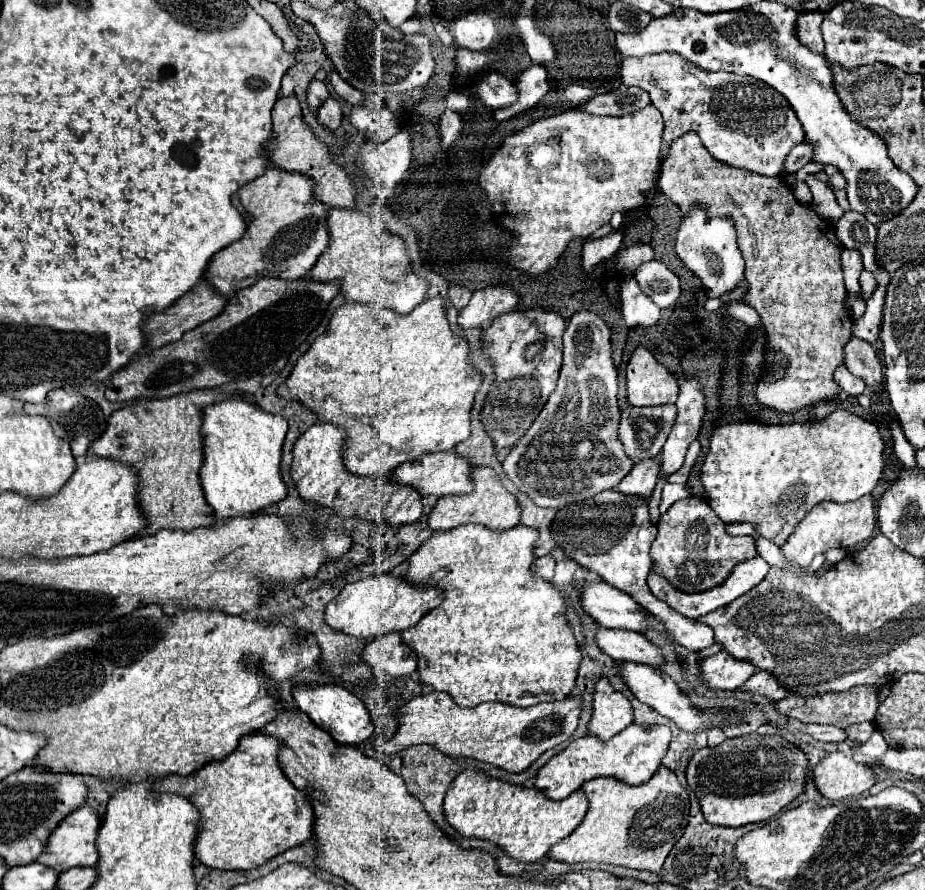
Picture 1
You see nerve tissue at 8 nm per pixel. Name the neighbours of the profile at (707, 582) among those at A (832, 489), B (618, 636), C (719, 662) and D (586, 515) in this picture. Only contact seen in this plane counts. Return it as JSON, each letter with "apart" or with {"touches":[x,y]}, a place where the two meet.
{"A":{"touches":[714,512]},"B":"apart","C":"apart","D":{"touches":[650,548]}}

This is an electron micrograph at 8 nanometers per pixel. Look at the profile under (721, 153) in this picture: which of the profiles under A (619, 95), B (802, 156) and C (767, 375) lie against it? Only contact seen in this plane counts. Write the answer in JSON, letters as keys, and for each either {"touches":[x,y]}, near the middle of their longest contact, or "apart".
{"A":{"touches":[640,89]},"B":{"touches":[786,158]},"C":{"touches":[721,161]}}

